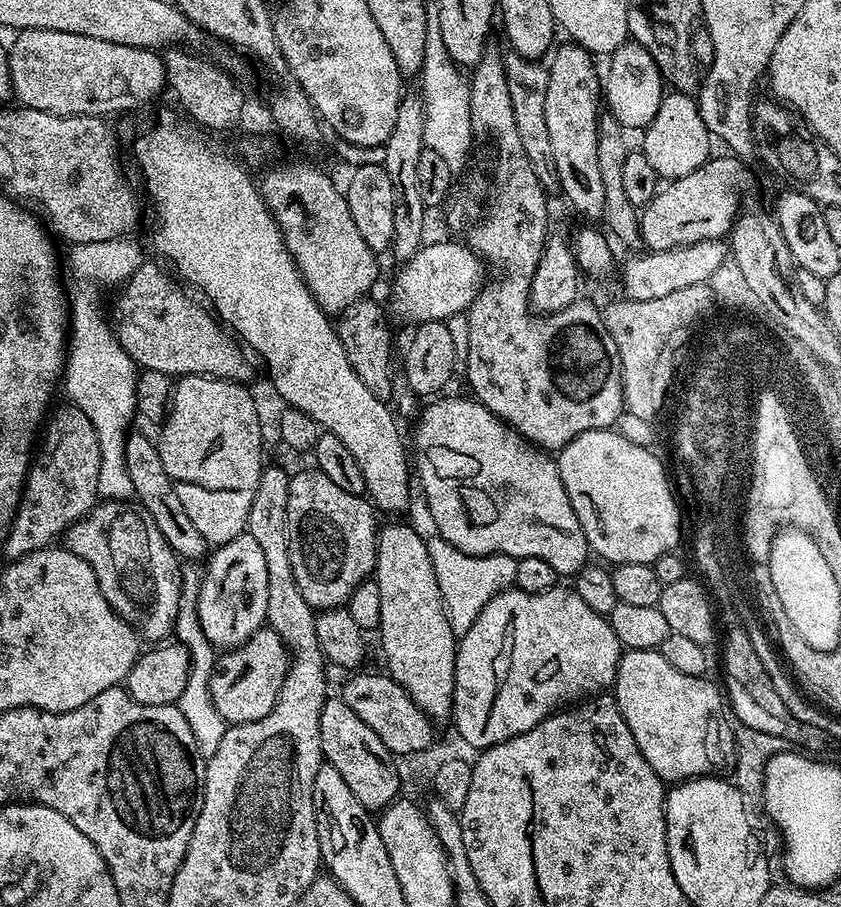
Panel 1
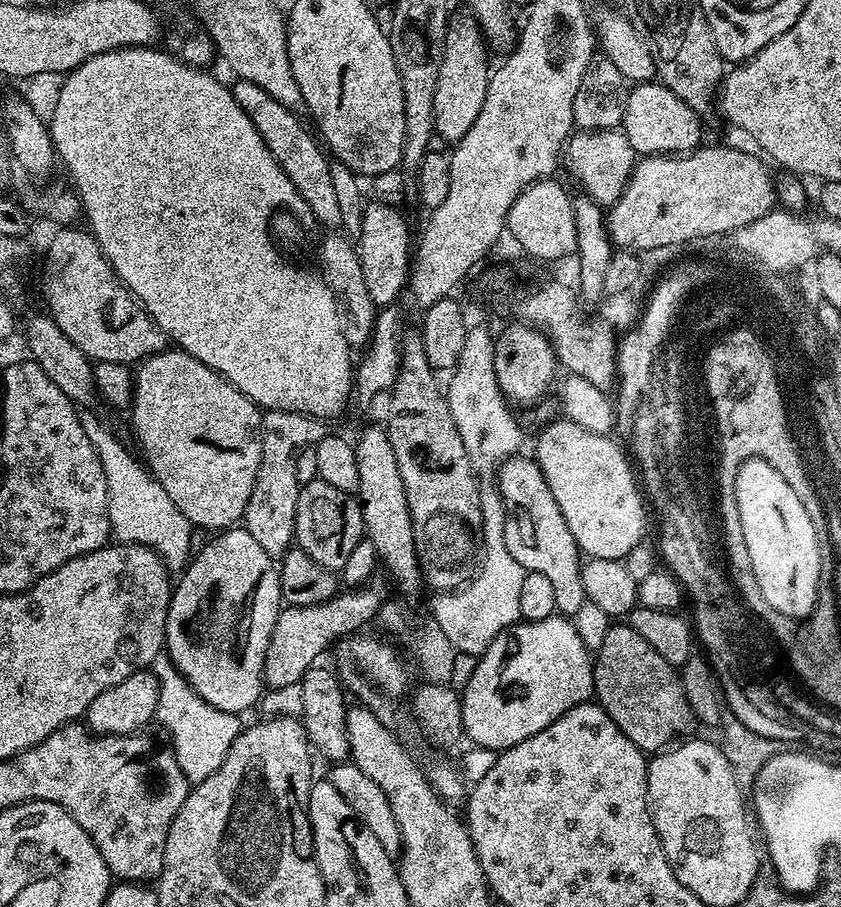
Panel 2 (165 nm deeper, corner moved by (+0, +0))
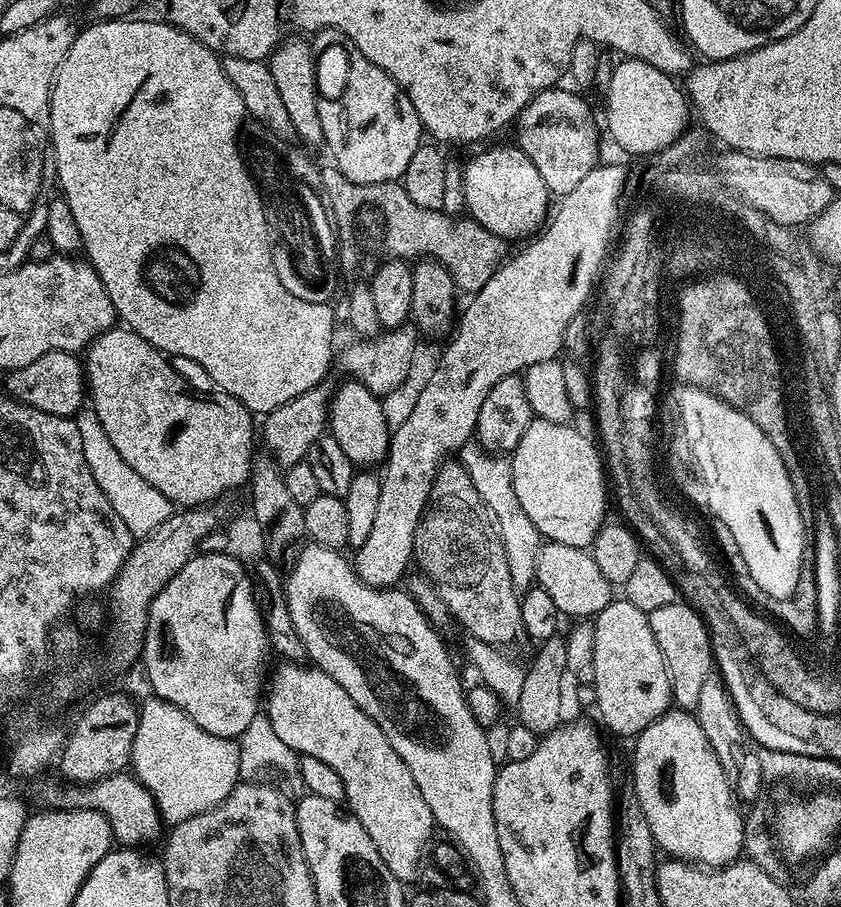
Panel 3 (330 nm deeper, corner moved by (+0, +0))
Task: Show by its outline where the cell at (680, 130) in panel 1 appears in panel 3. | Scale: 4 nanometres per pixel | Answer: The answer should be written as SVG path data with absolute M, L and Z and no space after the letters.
M621 59L615 65L606 89L608 132L624 152L632 156L655 157L670 146L689 127L690 105L675 79L641 60Z

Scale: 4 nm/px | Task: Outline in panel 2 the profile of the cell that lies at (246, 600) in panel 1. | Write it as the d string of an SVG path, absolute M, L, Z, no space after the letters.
M233 526L227 530L221 531L219 533L220 536L217 540L209 539L207 543L205 543L204 547L199 549L191 557L190 563L187 568L184 569L182 575L175 581L174 587L172 589L172 601L168 603L168 627L166 629L166 652L169 656L171 663L175 664L177 672L180 673L181 676L184 677L185 680L188 681L189 684L192 685L193 688L196 689L196 692L199 696L202 697L204 701L210 706L214 706L218 710L222 710L223 712L234 712L237 714L244 714L244 711L247 710L248 707L255 705L257 701L259 701L262 695L262 689L265 687L264 682L264 655L266 654L266 650L268 649L268 643L270 642L270 638L272 637L272 631L274 630L274 622L278 618L278 614L280 613L280 609L282 607L282 593L280 590L280 574L277 568L277 565L274 563L273 557L270 557L266 554L266 550L262 550L262 546L258 546L258 542L254 542L254 538L243 528L243 526Z

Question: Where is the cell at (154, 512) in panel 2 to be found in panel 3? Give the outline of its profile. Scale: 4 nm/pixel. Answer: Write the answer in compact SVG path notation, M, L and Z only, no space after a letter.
M81 410L76 413L78 434L82 434L82 454L86 454L86 466L90 466L90 474L94 474L94 482L106 494L110 506L114 506L114 514L126 522L126 530L132 532L133 537L143 538L149 536L166 518L174 515L174 506L162 494L162 490L154 490L146 478L141 478L138 473L114 450L110 438L106 438L106 430L102 430L102 422L90 410Z

